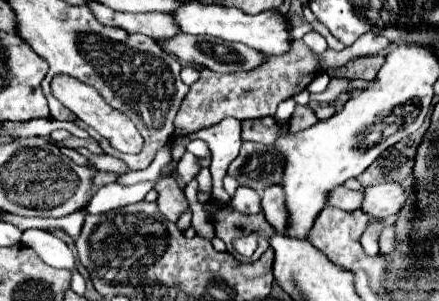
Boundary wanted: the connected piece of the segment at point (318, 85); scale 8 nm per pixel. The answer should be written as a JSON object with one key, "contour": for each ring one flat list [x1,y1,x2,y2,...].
{"contour":[[325,72,319,73,311,82,311,84,309,84,308,91,310,93,323,92,326,89,329,82,330,82,330,77,327,73]]}

